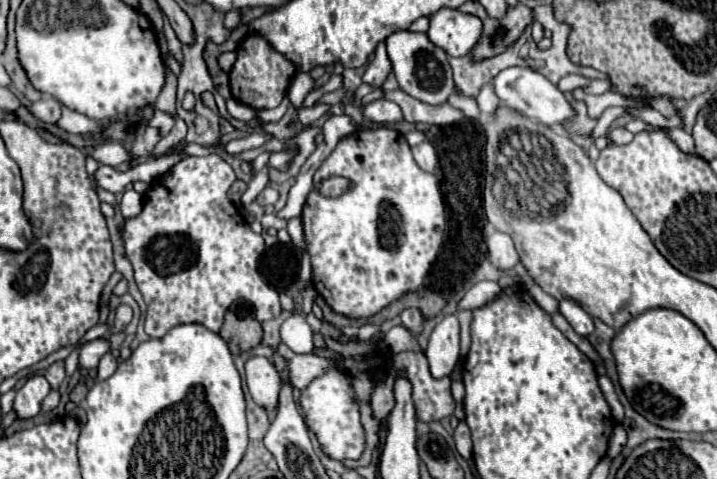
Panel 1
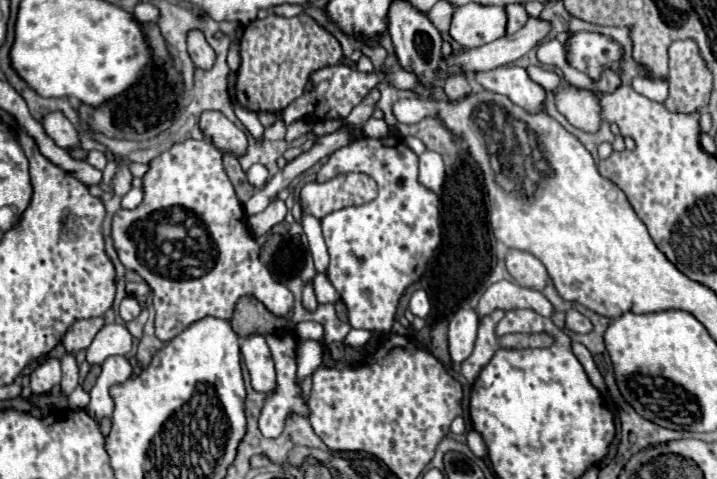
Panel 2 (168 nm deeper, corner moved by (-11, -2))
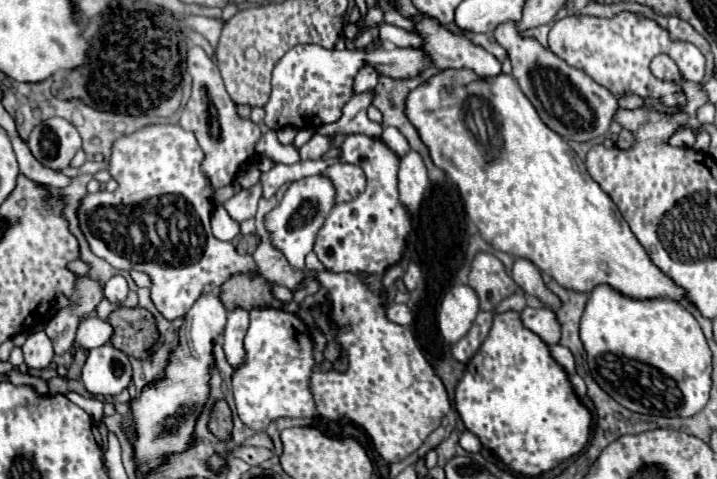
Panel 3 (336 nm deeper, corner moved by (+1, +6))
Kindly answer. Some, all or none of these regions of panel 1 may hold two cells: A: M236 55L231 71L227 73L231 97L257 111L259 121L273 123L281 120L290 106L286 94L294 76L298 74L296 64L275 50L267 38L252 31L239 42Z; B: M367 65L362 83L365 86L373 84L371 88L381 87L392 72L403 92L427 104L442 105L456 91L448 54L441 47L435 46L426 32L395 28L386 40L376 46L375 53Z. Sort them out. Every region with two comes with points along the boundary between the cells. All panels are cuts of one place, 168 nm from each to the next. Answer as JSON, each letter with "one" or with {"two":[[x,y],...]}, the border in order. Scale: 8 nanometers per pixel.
{"A":{"two":[[286,97],[272,108],[263,108],[257,111]]},"B":{"two":[[384,41],[385,53],[392,71]]}}

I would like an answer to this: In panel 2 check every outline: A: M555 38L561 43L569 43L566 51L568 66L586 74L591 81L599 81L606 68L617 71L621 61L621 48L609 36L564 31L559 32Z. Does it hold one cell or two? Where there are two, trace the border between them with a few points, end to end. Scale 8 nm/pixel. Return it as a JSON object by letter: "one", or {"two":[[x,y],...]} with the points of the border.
{"A":"one"}

